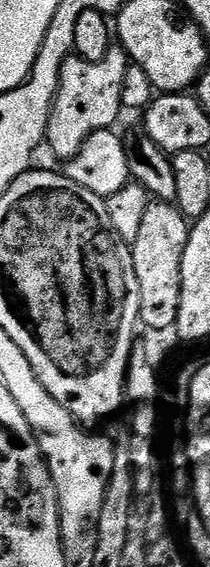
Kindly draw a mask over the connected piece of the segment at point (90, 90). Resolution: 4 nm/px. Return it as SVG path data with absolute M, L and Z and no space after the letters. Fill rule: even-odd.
M114 45L102 61L86 61L73 53L62 65L52 112L48 118L46 147L61 161L73 159L82 145L94 133L115 128L116 118L122 113L122 85L130 64L123 47Z

